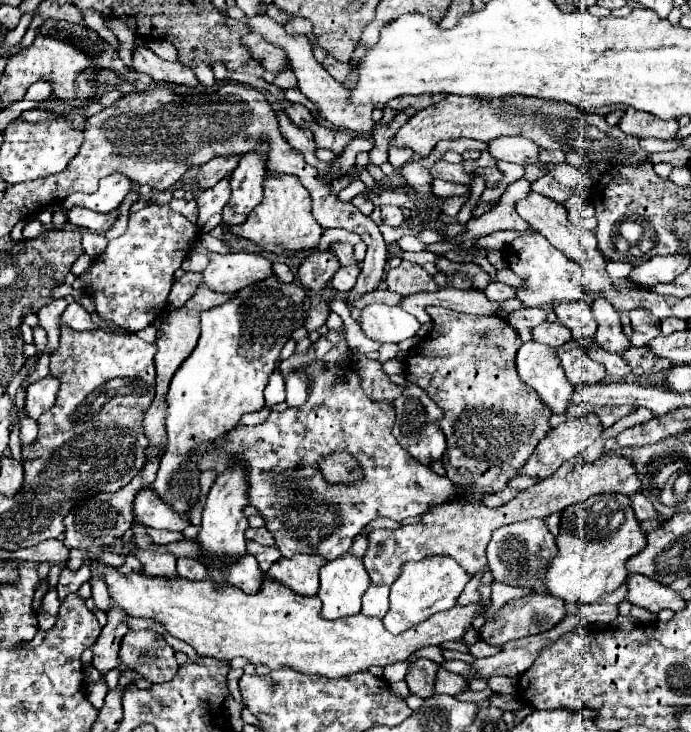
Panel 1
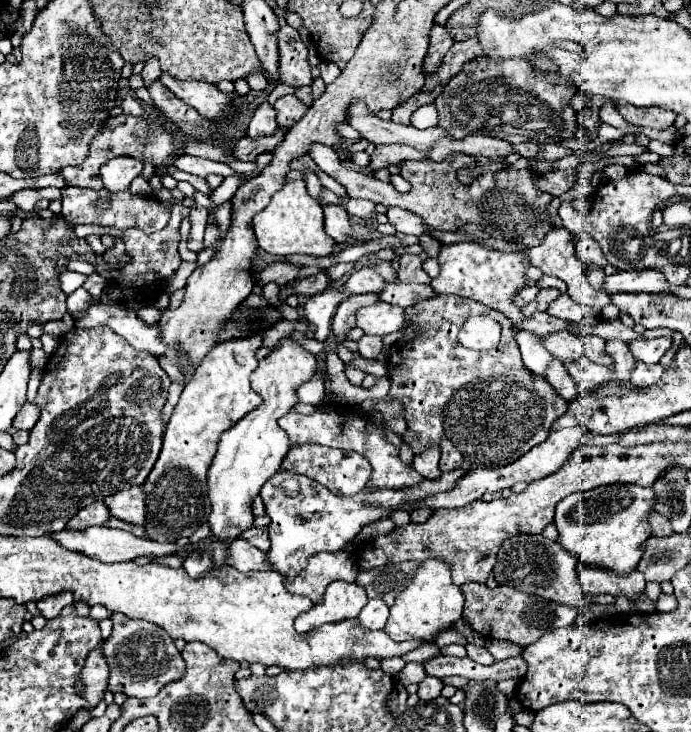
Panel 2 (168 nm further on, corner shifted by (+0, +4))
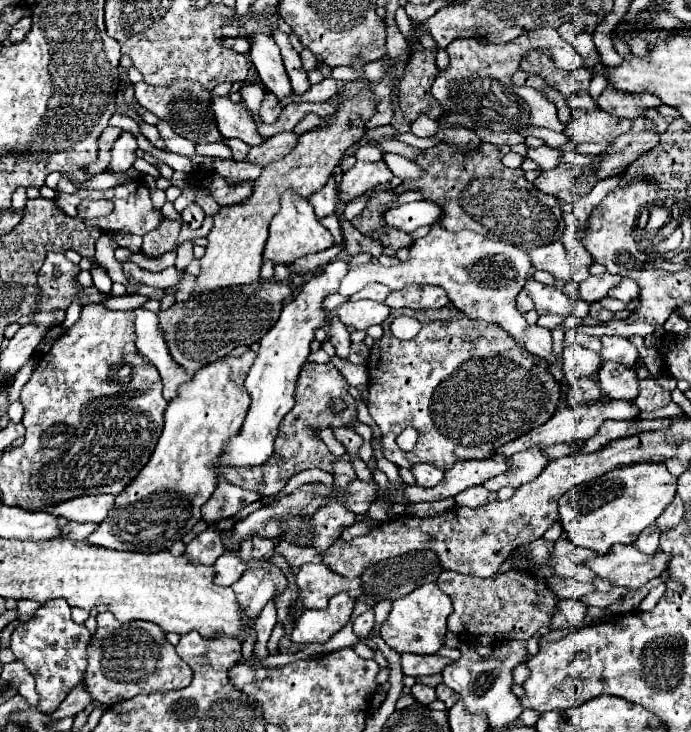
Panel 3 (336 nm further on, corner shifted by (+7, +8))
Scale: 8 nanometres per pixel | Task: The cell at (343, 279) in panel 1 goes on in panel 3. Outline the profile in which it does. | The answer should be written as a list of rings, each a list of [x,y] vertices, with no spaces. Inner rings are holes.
[[[367,284],[363,290],[359,290],[357,294],[351,296],[351,300],[375,300],[375,302],[385,302],[385,298],[389,296],[391,288],[383,286],[383,284]]]

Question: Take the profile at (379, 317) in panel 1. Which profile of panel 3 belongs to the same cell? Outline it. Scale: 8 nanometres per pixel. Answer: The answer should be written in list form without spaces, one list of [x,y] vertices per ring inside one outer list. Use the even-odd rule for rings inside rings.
[[[359,300],[359,302],[345,302],[339,306],[339,312],[335,310],[335,316],[347,326],[355,326],[357,330],[367,330],[373,324],[383,324],[389,318],[389,306],[371,302],[371,300]]]

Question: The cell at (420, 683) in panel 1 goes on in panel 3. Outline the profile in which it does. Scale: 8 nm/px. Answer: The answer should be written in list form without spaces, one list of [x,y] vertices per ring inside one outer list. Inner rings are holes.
[[[415,684],[411,688],[411,696],[421,704],[431,704],[433,700],[437,700],[435,688],[429,688],[429,686],[423,686],[423,684]]]

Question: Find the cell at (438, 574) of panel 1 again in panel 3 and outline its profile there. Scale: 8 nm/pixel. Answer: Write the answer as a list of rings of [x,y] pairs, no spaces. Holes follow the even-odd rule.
[[[427,584],[393,602],[393,610],[389,618],[381,624],[379,634],[399,654],[435,654],[443,646],[443,636],[447,634],[447,616],[451,612],[451,598],[443,594],[437,584]]]

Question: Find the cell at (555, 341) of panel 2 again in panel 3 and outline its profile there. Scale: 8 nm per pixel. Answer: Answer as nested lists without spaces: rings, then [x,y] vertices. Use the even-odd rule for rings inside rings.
[[[567,346],[563,352],[565,378],[569,384],[581,380],[583,376],[593,376],[601,368],[599,354],[583,348],[583,346]]]

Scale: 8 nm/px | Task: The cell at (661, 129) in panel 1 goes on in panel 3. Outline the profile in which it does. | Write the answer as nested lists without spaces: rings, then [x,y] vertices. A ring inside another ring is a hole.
[[[607,86],[601,96],[595,100],[597,106],[613,116],[625,116],[625,118],[637,118],[643,116],[645,108],[655,108],[661,104],[659,98],[643,92],[643,96],[631,96],[625,92],[615,92],[615,88]]]

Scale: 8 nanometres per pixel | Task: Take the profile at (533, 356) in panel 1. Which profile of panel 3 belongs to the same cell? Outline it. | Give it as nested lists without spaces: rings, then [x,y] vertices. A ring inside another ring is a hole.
[[[435,222],[431,224],[427,236],[411,244],[407,262],[401,262],[399,266],[391,266],[391,268],[385,268],[377,262],[355,266],[341,280],[339,294],[345,294],[349,298],[371,282],[385,284],[391,290],[401,290],[411,284],[441,286],[457,310],[465,312],[469,318],[499,324],[505,332],[509,332],[515,338],[517,344],[523,344],[521,336],[527,322],[517,312],[515,298],[523,290],[529,270],[531,270],[531,260],[525,250],[497,240],[489,240],[473,230],[449,232]]]

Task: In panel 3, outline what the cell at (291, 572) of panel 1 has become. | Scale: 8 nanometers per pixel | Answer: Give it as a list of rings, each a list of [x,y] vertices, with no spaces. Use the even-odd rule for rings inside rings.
[[[303,564],[295,576],[299,586],[299,608],[327,608],[331,596],[339,592],[351,594],[353,600],[363,598],[359,578],[343,578],[331,572],[325,564]]]

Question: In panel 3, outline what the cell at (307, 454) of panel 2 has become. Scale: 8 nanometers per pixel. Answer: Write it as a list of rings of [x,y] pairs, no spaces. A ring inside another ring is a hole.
[[[305,364],[303,372],[299,374],[299,384],[295,386],[295,406],[279,424],[279,436],[275,438],[275,456],[261,464],[259,468],[227,468],[225,480],[261,492],[263,496],[271,496],[281,492],[293,474],[299,474],[309,468],[321,468],[325,472],[333,472],[333,462],[337,460],[325,446],[325,442],[317,436],[321,428],[353,428],[357,420],[357,402],[349,394],[349,384],[341,376],[341,372],[331,364]],[[333,398],[341,398],[347,404],[347,410],[341,414],[333,414],[329,410],[329,402]]]

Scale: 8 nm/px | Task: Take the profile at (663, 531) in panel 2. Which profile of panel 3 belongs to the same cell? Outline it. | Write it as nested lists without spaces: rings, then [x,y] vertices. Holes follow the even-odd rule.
[[[649,526],[645,532],[639,534],[639,540],[635,542],[635,548],[639,548],[645,554],[653,554],[659,548],[659,530],[655,526]]]

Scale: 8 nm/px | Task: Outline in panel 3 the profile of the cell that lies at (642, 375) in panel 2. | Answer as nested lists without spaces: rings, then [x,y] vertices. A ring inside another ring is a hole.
[[[653,378],[641,380],[639,388],[641,388],[641,394],[635,400],[635,406],[639,410],[657,410],[657,408],[663,408],[671,402],[671,392],[663,390]]]

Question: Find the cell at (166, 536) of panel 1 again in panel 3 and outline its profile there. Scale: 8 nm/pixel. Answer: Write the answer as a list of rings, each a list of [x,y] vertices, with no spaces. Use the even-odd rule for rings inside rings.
[[[69,522],[63,530],[61,536],[63,538],[71,538],[71,540],[87,540],[87,536],[95,530],[95,522],[85,522],[85,524],[77,524],[77,522]]]

